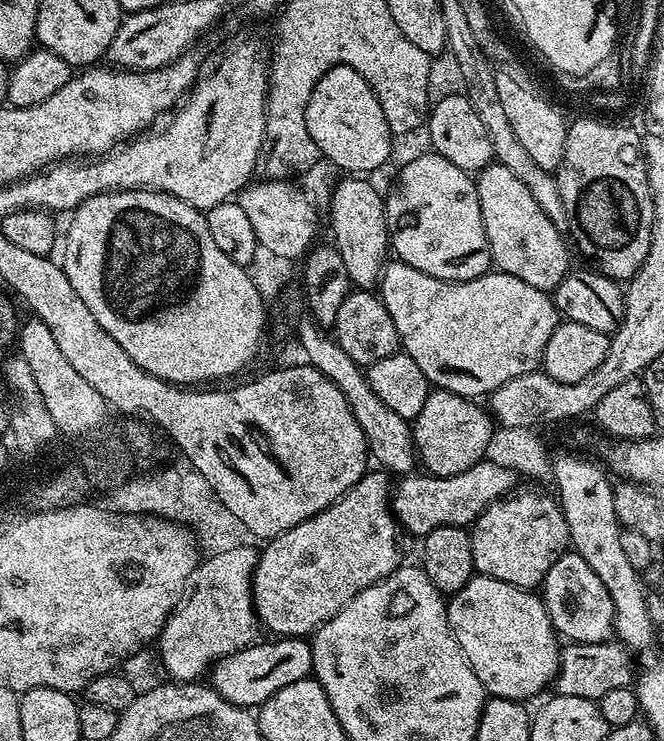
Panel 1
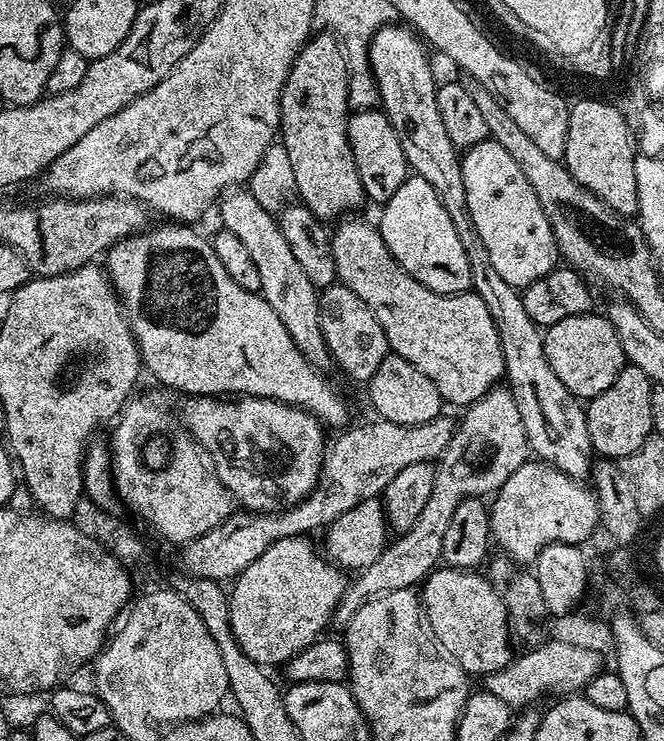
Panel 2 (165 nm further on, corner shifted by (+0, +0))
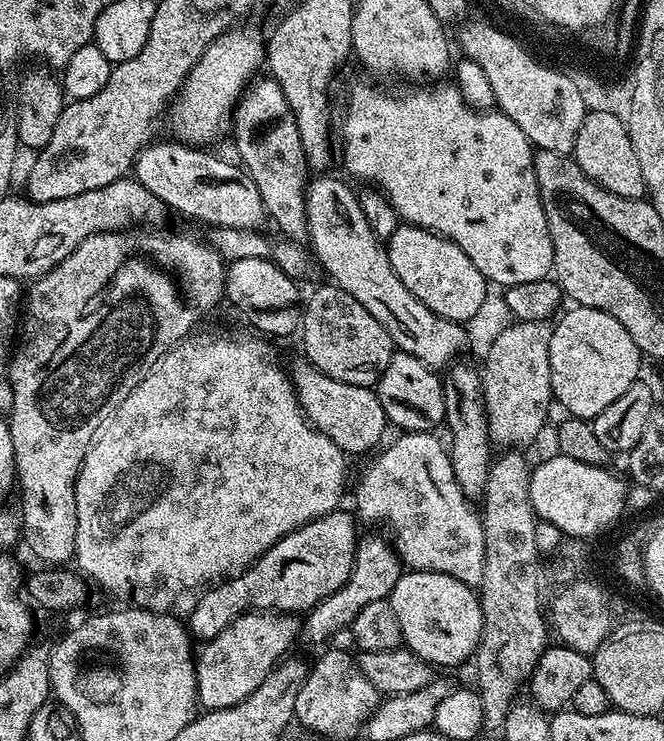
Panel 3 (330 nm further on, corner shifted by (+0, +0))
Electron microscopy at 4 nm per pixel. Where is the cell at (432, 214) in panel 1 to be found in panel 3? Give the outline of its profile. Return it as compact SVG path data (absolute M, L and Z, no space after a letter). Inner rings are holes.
M401 223L386 241L386 247L390 266L394 266L394 274L398 274L402 286L406 286L414 298L430 306L434 314L457 322L469 322L479 314L488 296L489 281L485 280L478 266L474 266L474 262L470 262L470 258L458 250L454 242L437 232Z

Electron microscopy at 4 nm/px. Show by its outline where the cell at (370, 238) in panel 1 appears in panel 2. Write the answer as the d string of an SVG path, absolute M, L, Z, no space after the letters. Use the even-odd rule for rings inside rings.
M320 30L296 55L280 95L278 136L289 152L295 195L299 203L325 222L355 213L352 211L366 200L348 141L348 80L350 84L348 57L339 39Z

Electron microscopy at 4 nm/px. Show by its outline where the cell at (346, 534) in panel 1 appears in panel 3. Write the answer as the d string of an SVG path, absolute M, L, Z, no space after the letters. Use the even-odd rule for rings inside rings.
M253 610L244 613L222 634L207 641L199 649L196 662L196 699L204 710L229 708L242 702L272 672L272 669L289 655L288 647L301 635L302 624L295 615L281 614L271 610Z

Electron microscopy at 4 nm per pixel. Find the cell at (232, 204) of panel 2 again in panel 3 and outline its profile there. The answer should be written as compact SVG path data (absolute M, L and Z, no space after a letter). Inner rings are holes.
M171 142L172 144L152 144L149 143L147 146L140 149L136 153L136 159L134 161L134 178L142 186L146 186L146 190L150 190L150 194L154 194L156 198L161 200L169 209L172 208L176 212L181 212L184 216L189 216L192 220L201 220L202 223L208 224L212 228L254 228L259 229L260 223L265 223L266 213L264 211L264 203L262 198L258 194L258 186L254 186L254 182L248 177L247 172L244 171L243 167L239 163L233 162L231 164L228 160L223 160L220 156L215 156L214 153L208 152L212 150L205 150L200 146L189 146L183 142Z

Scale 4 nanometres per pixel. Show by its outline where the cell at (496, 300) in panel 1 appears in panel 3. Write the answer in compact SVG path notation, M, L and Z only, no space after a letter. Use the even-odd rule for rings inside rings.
M316 174L308 181L308 189L304 192L306 200L306 222L308 223L308 240L310 241L310 251L318 261L319 267L328 271L327 279L336 287L346 290L350 298L358 298L382 326L390 334L393 345L399 351L410 354L418 358L427 367L433 370L444 370L457 359L456 356L464 348L464 328L463 323L455 320L447 320L430 310L394 274L394 266L390 266L388 249L381 240L376 237L374 230L370 230L370 222L366 222L366 214L362 214L359 195L351 192L346 185L334 177L332 174Z

